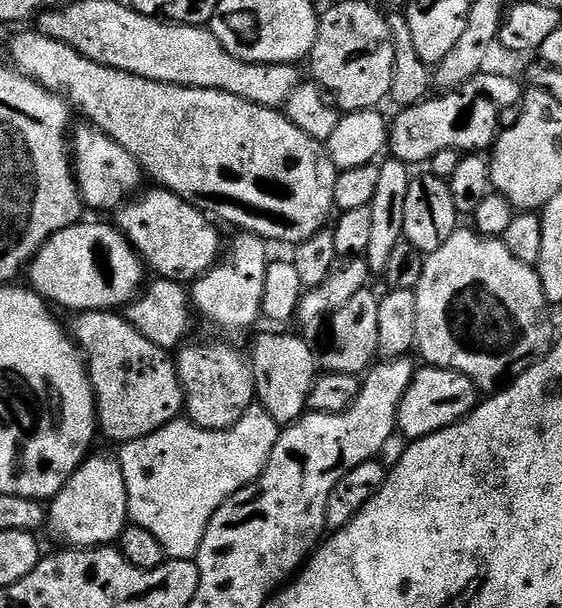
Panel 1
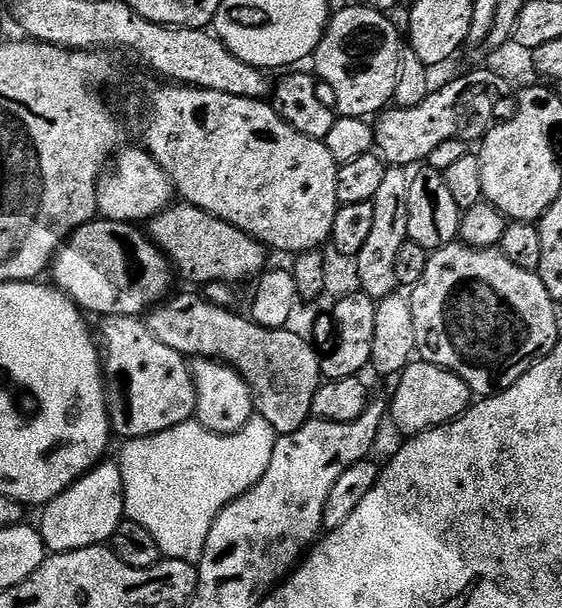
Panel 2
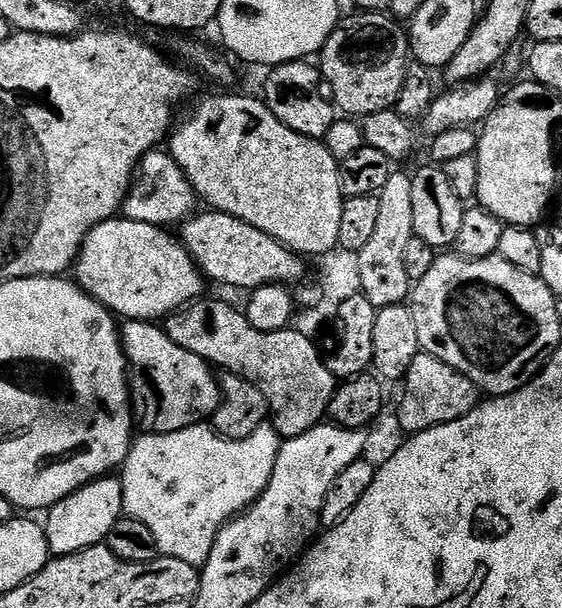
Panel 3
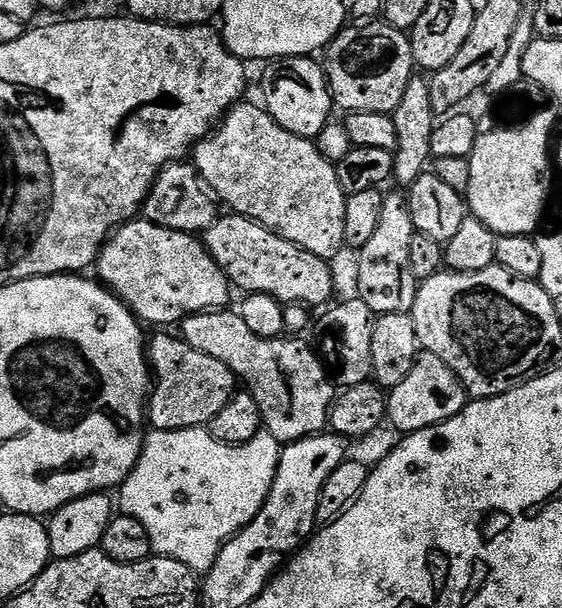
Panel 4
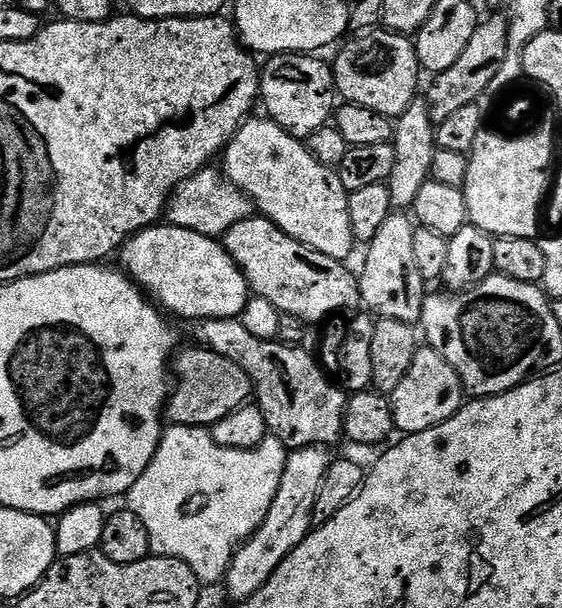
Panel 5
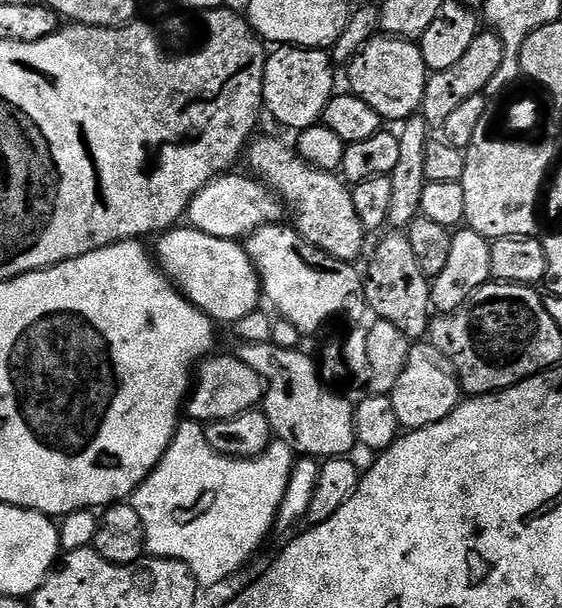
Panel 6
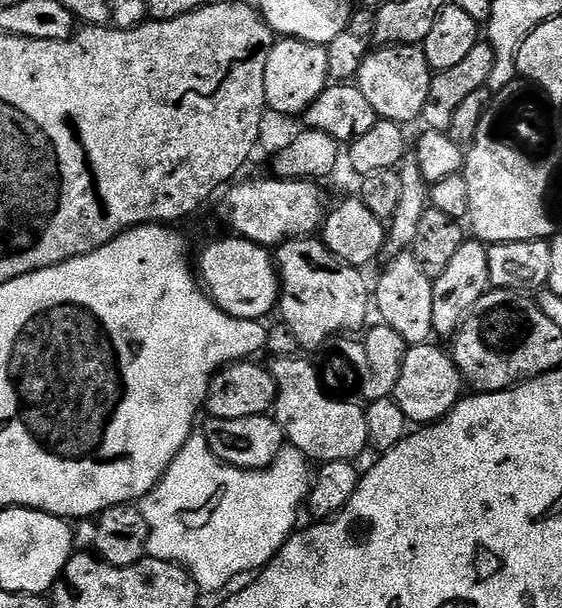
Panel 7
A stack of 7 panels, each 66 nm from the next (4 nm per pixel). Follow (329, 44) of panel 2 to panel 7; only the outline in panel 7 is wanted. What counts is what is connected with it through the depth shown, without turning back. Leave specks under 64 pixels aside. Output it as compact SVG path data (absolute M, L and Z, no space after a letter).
M389 44L373 47L362 62L355 78L355 86L362 90L364 97L374 106L381 120L393 120L395 124L409 126L422 117L422 106L430 95L430 82L433 78L430 62L426 62L423 47L414 44Z

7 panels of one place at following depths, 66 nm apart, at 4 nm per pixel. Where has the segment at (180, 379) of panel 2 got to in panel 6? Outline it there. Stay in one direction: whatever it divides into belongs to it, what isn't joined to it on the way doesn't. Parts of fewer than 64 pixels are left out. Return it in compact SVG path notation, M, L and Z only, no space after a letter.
M209 355L200 361L194 372L194 383L186 401L187 419L197 421L205 426L214 420L229 420L242 414L259 409L264 402L265 383L258 370L250 370L239 355Z

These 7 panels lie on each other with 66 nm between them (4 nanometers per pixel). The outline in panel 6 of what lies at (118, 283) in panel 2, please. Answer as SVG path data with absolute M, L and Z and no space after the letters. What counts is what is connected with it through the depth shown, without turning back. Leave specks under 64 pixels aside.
M177 226L163 233L156 242L154 256L164 275L213 322L235 326L259 309L256 307L260 300L262 304L260 274L243 243L214 238L191 226Z

